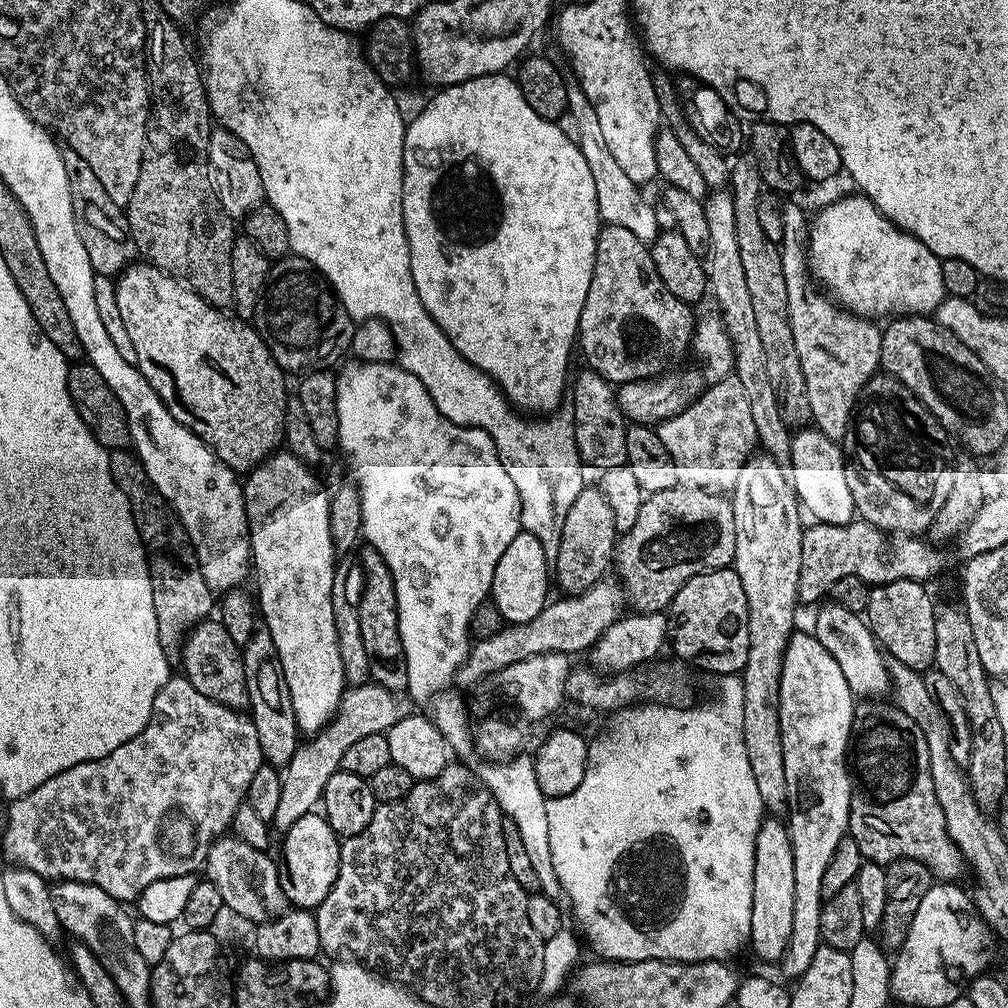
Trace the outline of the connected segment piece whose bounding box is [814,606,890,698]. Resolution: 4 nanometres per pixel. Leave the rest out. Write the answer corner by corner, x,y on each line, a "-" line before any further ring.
832,606
828,616
817,618
814,635
818,642
822,642
822,646
826,646
826,650
830,650
830,654
834,654
834,662
842,666
842,674
846,674
846,682
857,697
880,698
876,696
889,691
890,677
885,653
876,637
872,635
872,629
863,615

